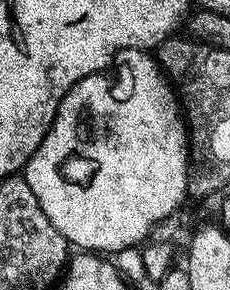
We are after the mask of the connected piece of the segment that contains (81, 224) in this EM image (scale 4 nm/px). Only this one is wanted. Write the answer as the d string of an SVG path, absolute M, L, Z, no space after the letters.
M129 48L116 53L105 72L97 72L76 81L70 93L60 102L48 134L26 164L24 175L28 186L32 186L32 194L36 194L36 202L40 202L40 210L44 210L44 214L48 214L48 222L52 222L52 226L64 234L67 245L74 247L75 244L75 249L91 254L115 254L125 248L141 245L149 237L154 224L182 208L182 199L186 196L186 132L188 128L180 111L180 101L157 59L149 51Z

